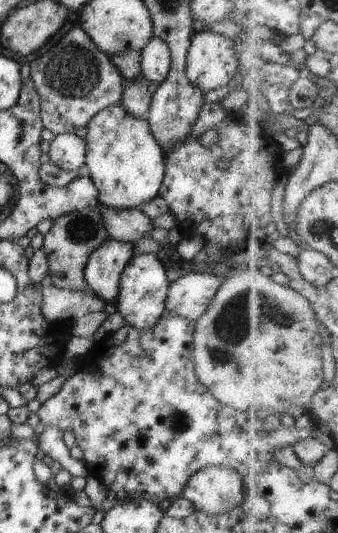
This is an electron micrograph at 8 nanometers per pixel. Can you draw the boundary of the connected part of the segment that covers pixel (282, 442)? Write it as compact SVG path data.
M163 310L163 314L159 316L159 322L155 322L153 328L149 330L137 330L130 325L124 325L116 332L106 335L98 342L94 342L89 348L87 354L80 357L76 363L76 369L65 379L61 390L57 394L51 395L50 398L41 403L37 410L37 417L39 417L40 427L57 426L62 433L70 431L75 438L75 444L81 449L83 458L81 464L85 469L85 473L97 478L99 482L107 488L107 491L115 492L117 498L123 500L128 499L141 499L158 504L162 500L171 501L181 495L181 490L187 482L187 478L197 472L201 468L208 465L225 466L235 470L242 478L245 474L261 474L269 464L273 464L278 460L278 452L280 449L293 448L294 445L301 440L311 438L314 429L296 429L296 428L283 428L282 425L272 425L272 432L265 432L265 430L243 430L235 426L235 410L229 406L221 405L203 386L197 382L193 374L193 360L191 360L191 340L193 340L193 328L195 321L187 321L187 318L179 318L169 314L167 310Z

